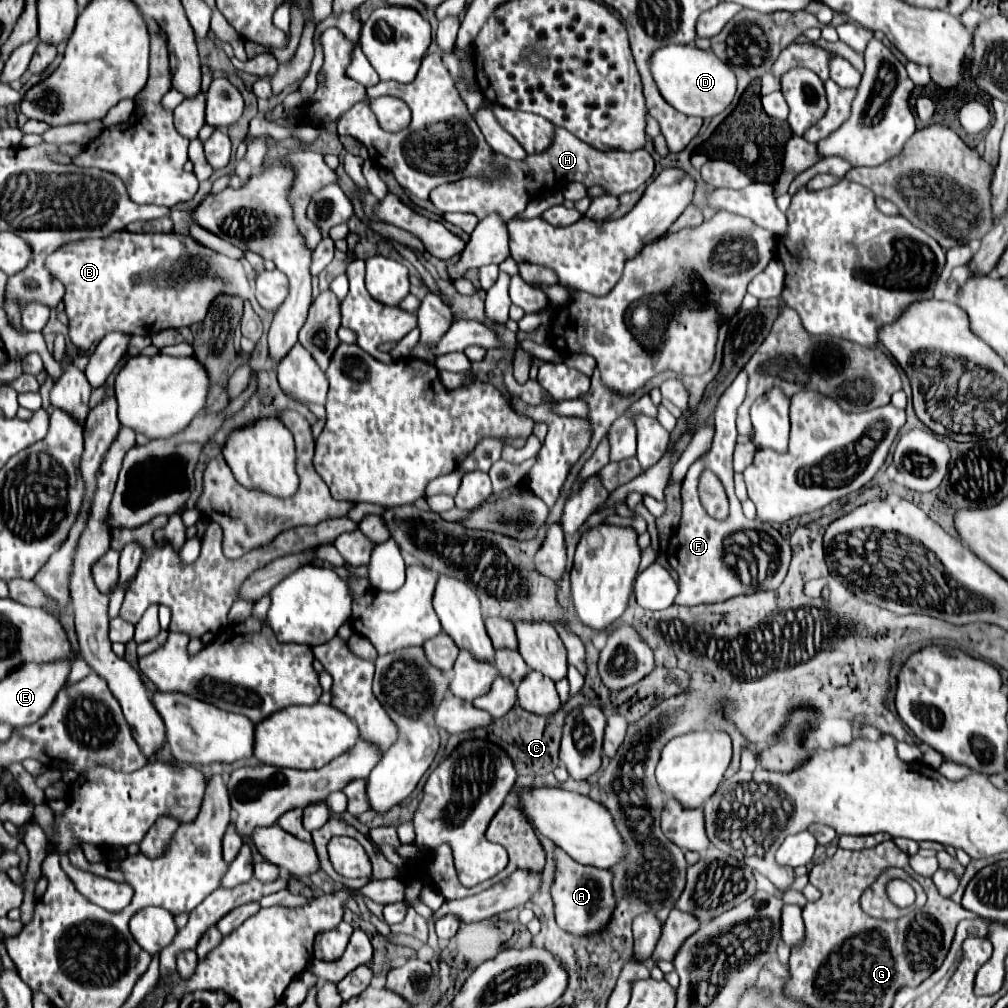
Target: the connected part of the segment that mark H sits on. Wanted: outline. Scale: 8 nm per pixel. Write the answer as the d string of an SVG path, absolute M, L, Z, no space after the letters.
M555 127L555 143L539 155L529 155L523 163L507 159L503 155L495 155L495 161L499 165L505 163L505 167L511 171L511 175L503 181L487 181L481 183L479 179L461 179L455 183L447 183L443 187L435 187L431 191L431 201L433 205L441 211L459 211L459 213L473 213L477 219L483 219L489 213L499 213L503 215L505 221L513 219L515 215L523 213L527 203L541 193L547 191L562 192L571 181L579 181L585 187L591 185L601 185L609 195L623 195L639 189L643 183L647 183L655 171L653 157L649 151L639 149L639 151L599 151L583 141L579 141L575 135L567 133L563 127Z

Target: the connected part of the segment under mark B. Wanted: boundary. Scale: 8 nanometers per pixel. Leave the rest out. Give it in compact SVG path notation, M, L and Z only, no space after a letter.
M117 231L107 239L83 239L83 241L69 243L67 247L61 247L59 251L51 253L47 257L45 265L65 285L63 301L65 301L65 311L67 311L67 317L69 317L69 335L71 335L71 341L75 343L75 347L79 347L79 349L89 349L93 343L99 343L109 331L123 331L127 335L149 335L151 337L151 335L155 335L155 333L159 333L163 329L189 327L189 325L201 323L205 319L205 313L207 313L211 301L219 293L233 293L233 295L239 295L241 299L247 299L249 293L251 293L247 277L245 277L245 271L243 271L239 261L229 259L225 255L219 255L215 251L209 251L209 249L201 247L199 243L195 243L189 235L177 235L177 233L127 233L127 231Z

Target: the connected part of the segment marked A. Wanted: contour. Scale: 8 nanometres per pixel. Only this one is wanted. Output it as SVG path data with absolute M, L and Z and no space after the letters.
M555 849L553 859L557 863L557 869L551 885L551 899L555 905L555 921L559 929L571 935L595 935L599 931L605 931L611 923L611 913L615 911L617 903L611 871L575 863L561 849Z

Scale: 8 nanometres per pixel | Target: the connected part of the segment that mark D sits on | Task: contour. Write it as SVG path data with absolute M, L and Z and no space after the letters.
M665 45L651 55L649 65L653 81L663 99L683 115L711 119L733 101L737 89L735 75L711 51L697 49L695 45Z

